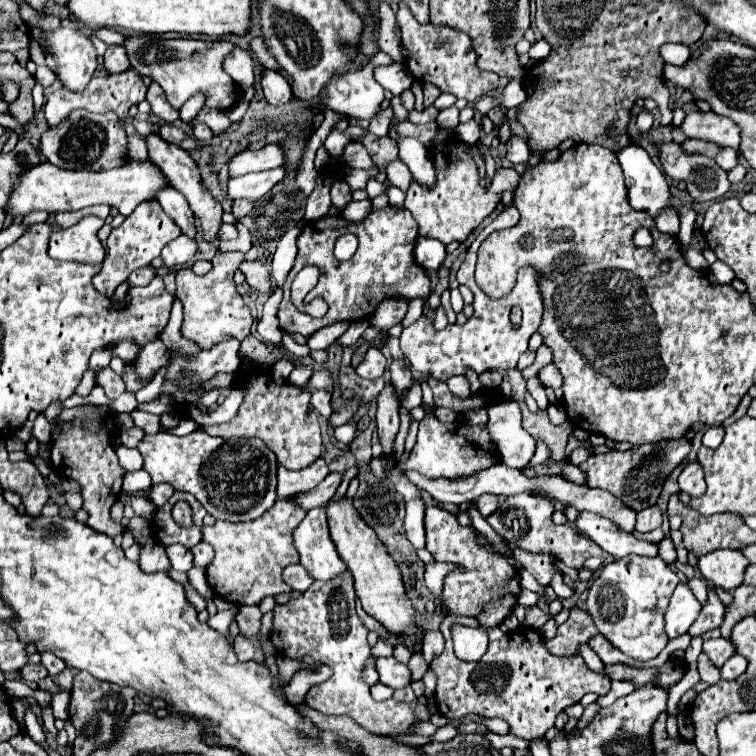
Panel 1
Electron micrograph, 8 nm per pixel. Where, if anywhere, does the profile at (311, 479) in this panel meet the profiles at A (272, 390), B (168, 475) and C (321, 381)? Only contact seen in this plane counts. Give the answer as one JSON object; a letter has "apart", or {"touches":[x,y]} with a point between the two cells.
{"A":{"touches":[298,469]},"B":{"touches":[277,482]},"C":"apart"}

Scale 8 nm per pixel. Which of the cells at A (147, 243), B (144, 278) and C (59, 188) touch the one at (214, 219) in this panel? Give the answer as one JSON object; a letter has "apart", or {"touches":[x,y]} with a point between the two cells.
{"A":"apart","B":"apart","C":{"touches":[159,169]}}

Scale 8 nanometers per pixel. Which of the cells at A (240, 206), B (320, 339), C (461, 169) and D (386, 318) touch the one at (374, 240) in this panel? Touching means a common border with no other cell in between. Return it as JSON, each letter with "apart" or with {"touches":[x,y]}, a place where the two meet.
{"A":"apart","B":{"touches":[327,325]},"C":{"touches":[413,217]},"D":{"touches":[387,299]}}

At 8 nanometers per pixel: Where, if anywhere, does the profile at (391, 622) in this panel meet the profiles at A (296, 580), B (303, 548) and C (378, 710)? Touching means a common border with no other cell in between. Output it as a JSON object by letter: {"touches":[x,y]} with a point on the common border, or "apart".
{"A":"apart","B":{"touches":[333,541]},"C":{"touches":[353,582]}}

